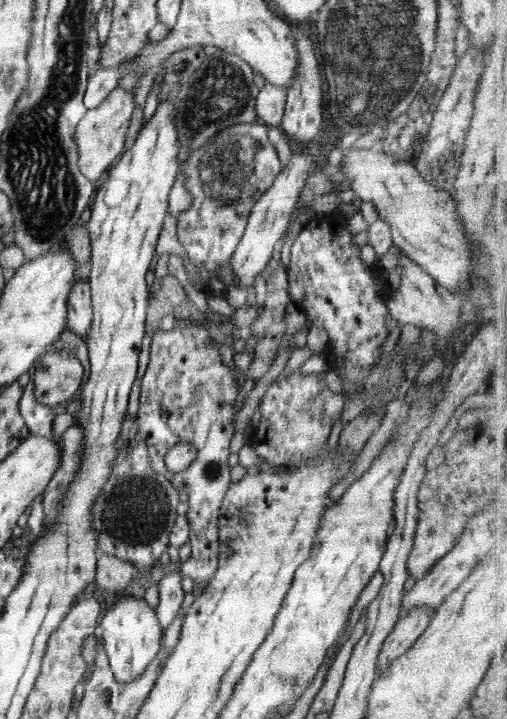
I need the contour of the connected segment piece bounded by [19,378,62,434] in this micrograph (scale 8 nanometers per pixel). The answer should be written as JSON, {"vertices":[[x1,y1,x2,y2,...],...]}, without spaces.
{"vertices":[[30,378,28,384,23,387,19,412,30,434,48,434,48,428,52,428,52,420,62,414,62,406,38,402,34,385,34,380]]}

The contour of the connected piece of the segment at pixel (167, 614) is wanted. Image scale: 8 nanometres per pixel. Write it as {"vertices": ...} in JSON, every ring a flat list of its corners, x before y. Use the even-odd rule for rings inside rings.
{"vertices":[[177,568,170,575,162,575,162,578,159,579,159,602,154,609,162,632,174,620,184,600,182,579,184,575]]}

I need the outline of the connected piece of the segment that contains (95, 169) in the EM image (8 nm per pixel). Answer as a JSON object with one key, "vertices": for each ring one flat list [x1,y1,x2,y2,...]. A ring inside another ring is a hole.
{"vertices":[[116,88,96,108,87,109,77,124,74,140,78,149,78,166,81,173,94,182,102,180,114,160,123,154,130,118,134,112,134,96,124,88]]}

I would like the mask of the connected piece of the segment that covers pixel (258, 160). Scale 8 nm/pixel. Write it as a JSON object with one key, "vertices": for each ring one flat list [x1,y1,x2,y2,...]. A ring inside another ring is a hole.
{"vertices":[[259,121,229,125,228,128,218,131,213,143,204,145,200,153,192,151,192,156,184,164,186,189,188,195,192,196,192,204,188,204,188,210,178,218,177,238,190,261,196,266,197,273,209,285,203,289,206,293,212,293,208,274,218,277,216,267,219,264,230,264,230,259,246,230,252,207,283,170,284,166,280,163,276,148,268,138,268,129,269,127]]}

